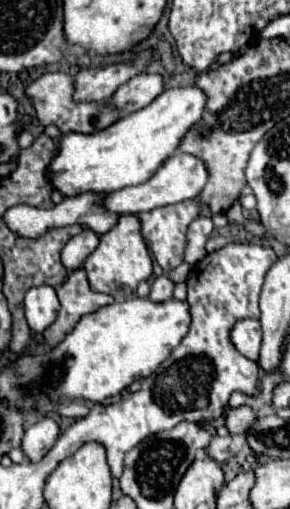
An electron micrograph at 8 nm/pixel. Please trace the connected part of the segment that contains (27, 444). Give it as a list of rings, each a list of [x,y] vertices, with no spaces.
[[[44,417],[44,419],[36,421],[34,425],[30,425],[22,439],[22,449],[24,449],[26,457],[34,463],[38,459],[42,459],[46,455],[46,451],[50,451],[50,447],[56,443],[58,435],[60,435],[60,427],[50,417]]]

